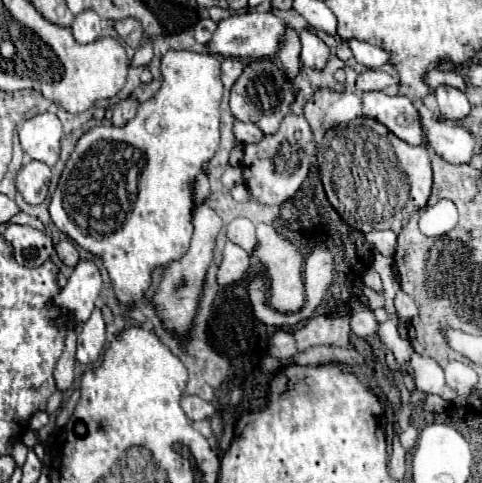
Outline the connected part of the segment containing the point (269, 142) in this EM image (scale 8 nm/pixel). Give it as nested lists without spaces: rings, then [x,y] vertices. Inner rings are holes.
[[[286,115],[280,129],[272,135],[264,135],[260,143],[246,145],[244,157],[240,161],[244,183],[258,203],[264,205],[282,205],[286,199],[294,197],[300,185],[306,181],[310,173],[310,155],[316,153],[316,143],[310,131],[308,121],[302,115]],[[284,143],[284,157],[278,155],[280,145]]]

